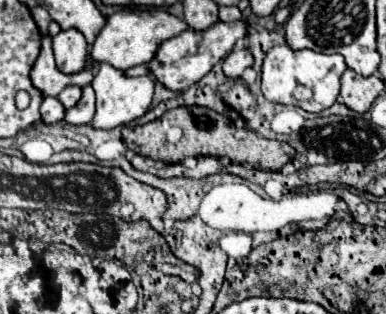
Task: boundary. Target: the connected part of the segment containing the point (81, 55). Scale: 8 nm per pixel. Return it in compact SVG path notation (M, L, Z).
M74 28L60 30L52 38L52 46L54 46L56 64L62 72L72 74L72 72L80 72L84 68L84 62L88 56L88 44L78 30L74 30Z

